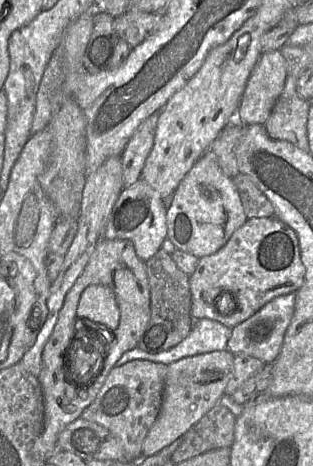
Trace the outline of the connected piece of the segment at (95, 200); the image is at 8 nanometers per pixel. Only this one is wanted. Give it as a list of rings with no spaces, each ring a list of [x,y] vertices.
[[[120,156],[108,158],[95,172],[87,176],[83,191],[81,212],[78,218],[77,234],[65,255],[63,266],[57,278],[54,282],[52,282],[47,299],[46,320],[37,334],[34,343],[25,352],[21,361],[19,362],[29,373],[35,377],[38,377],[41,372],[42,351],[57,322],[58,315],[63,306],[65,297],[75,284],[78,277],[82,274],[91,255],[99,243],[104,239],[107,221],[124,188],[122,162]]]

